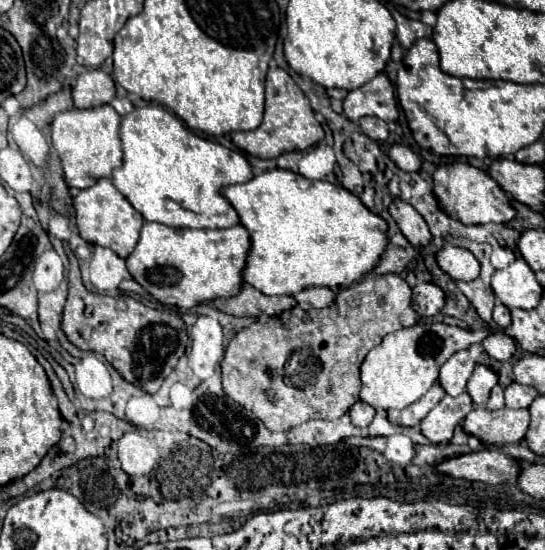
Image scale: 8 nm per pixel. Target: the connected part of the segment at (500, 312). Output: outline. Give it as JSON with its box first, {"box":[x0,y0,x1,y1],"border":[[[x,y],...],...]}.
{"box":[493,304,511,328],"border":[[[497,304],[493,308],[493,322],[499,326],[499,328],[507,328],[511,318],[509,318],[509,310],[503,306],[503,304]]]}

